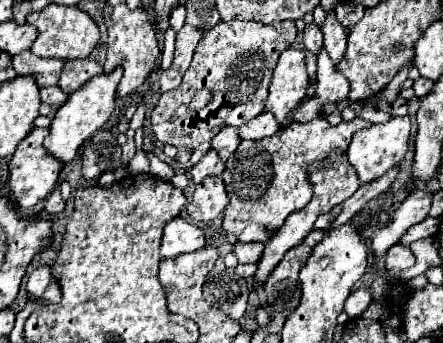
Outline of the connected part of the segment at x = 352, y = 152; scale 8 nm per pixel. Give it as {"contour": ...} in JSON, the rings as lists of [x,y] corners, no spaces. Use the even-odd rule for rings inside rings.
{"contour":[[[393,117],[387,123],[379,123],[369,129],[361,129],[353,135],[353,141],[347,149],[347,161],[355,167],[361,183],[379,179],[405,157],[407,143],[409,143],[409,129],[411,129],[409,117]]]}

